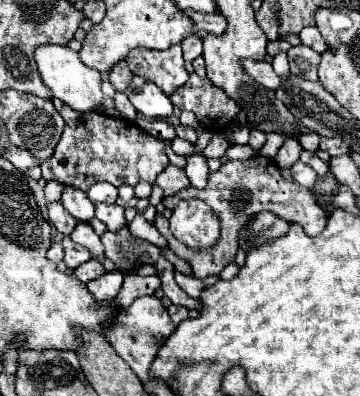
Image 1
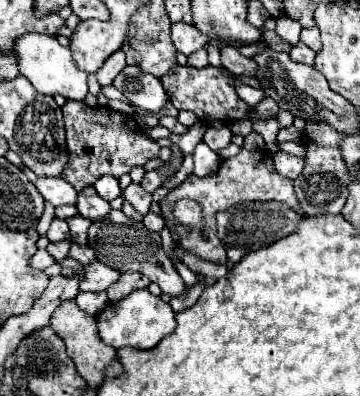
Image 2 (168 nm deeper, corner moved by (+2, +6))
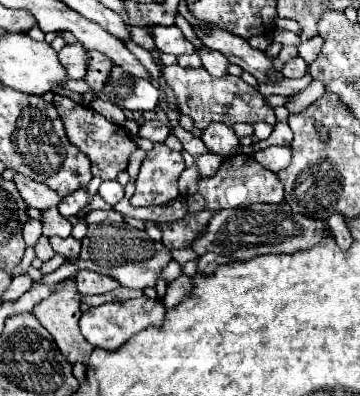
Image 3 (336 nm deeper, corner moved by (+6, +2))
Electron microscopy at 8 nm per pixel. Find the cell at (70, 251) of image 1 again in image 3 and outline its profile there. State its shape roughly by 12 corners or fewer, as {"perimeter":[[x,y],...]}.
{"perimeter":[[41,236],[35,244],[37,258],[47,262],[55,256],[49,240]]}

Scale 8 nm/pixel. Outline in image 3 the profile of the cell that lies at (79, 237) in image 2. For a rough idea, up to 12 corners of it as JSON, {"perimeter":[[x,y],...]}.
{"perimeter":[[57,208],[43,212],[43,236],[71,236],[71,222]]}

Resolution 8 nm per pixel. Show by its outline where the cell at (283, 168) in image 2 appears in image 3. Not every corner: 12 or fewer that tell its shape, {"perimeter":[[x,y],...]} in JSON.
{"perimeter":[[269,146],[255,160],[273,174],[291,164],[291,148]]}

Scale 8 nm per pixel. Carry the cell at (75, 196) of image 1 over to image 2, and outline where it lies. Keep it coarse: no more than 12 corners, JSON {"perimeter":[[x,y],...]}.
{"perimeter":[[63,178],[35,182],[43,200],[53,206],[77,202],[77,190]]}

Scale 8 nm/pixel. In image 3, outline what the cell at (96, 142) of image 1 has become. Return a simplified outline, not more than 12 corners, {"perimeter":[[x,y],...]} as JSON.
{"perimeter":[[57,94],[67,138],[115,180],[137,150],[127,130]]}

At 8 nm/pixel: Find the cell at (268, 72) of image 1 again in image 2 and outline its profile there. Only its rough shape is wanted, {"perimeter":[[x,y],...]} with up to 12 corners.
{"perimeter":[[221,46],[221,64],[227,72],[255,74],[257,64],[237,48]]}

